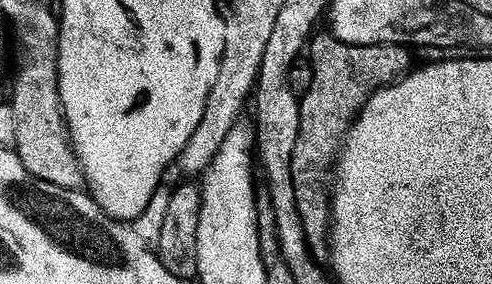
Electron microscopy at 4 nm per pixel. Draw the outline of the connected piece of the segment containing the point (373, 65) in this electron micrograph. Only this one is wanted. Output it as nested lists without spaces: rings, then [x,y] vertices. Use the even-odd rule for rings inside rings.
[[[330,34],[319,35],[312,35],[309,41],[313,82],[309,82],[309,90],[299,97],[297,146],[293,146],[291,173],[293,194],[297,197],[297,210],[301,210],[307,244],[313,255],[323,258],[329,252],[333,177],[347,131],[365,101],[384,84],[394,84],[412,64],[407,53],[410,51],[397,44],[346,44]]]

